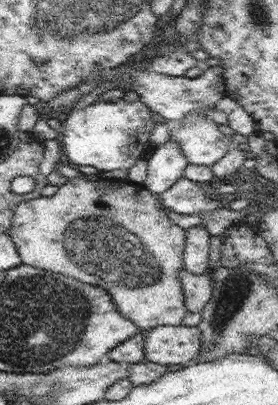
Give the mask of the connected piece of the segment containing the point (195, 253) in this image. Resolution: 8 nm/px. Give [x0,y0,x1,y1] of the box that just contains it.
[184,224,213,274]

